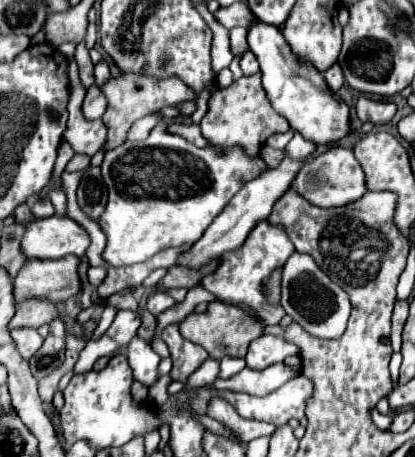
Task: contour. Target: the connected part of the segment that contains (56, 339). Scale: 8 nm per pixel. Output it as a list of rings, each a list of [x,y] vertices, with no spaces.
[[[57,318],[51,324],[51,332],[45,338],[39,352],[29,360],[31,374],[41,380],[57,370],[65,362],[65,324]]]

